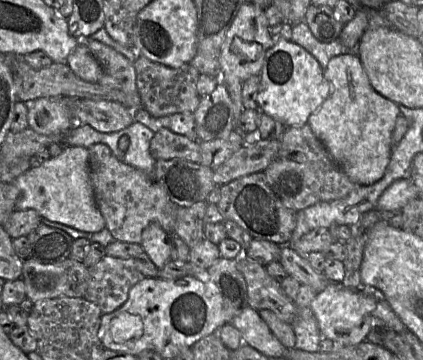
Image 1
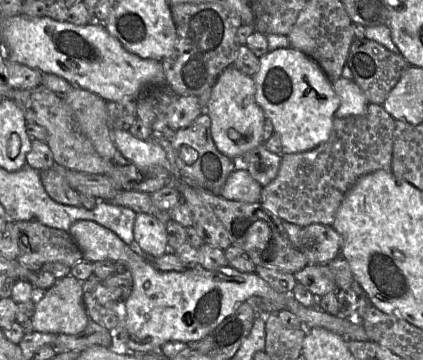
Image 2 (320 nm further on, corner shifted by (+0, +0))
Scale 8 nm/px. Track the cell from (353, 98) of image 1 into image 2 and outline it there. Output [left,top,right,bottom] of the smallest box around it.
[331,77,369,118]

